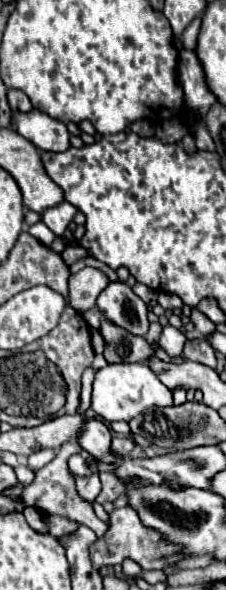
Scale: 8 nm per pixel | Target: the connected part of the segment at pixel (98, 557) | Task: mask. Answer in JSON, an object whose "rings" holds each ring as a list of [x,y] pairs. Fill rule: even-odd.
{"rings":[[[123,506],[117,508],[115,512],[111,512],[111,522],[109,522],[109,532],[99,538],[95,544],[91,544],[89,548],[89,556],[91,556],[91,564],[93,568],[103,568],[103,566],[115,566],[121,564],[127,556],[133,558],[135,562],[139,562],[143,566],[143,570],[163,570],[165,564],[175,564],[177,560],[183,560],[179,546],[175,544],[167,544],[161,540],[159,532],[145,528],[137,516],[137,512],[131,506]]]}

